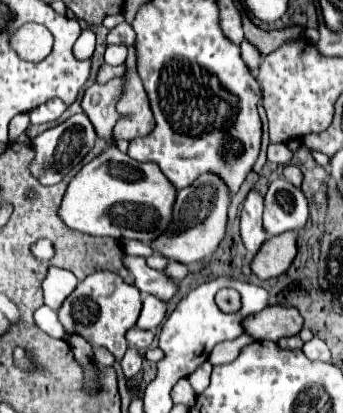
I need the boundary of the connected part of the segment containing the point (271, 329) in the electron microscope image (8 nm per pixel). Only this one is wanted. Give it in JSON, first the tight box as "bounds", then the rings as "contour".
{"bounds":[246,306,304,340],"contour":[[[268,306],[262,314],[246,320],[246,332],[256,340],[272,340],[294,336],[304,328],[304,318],[296,308],[286,306]]]}

